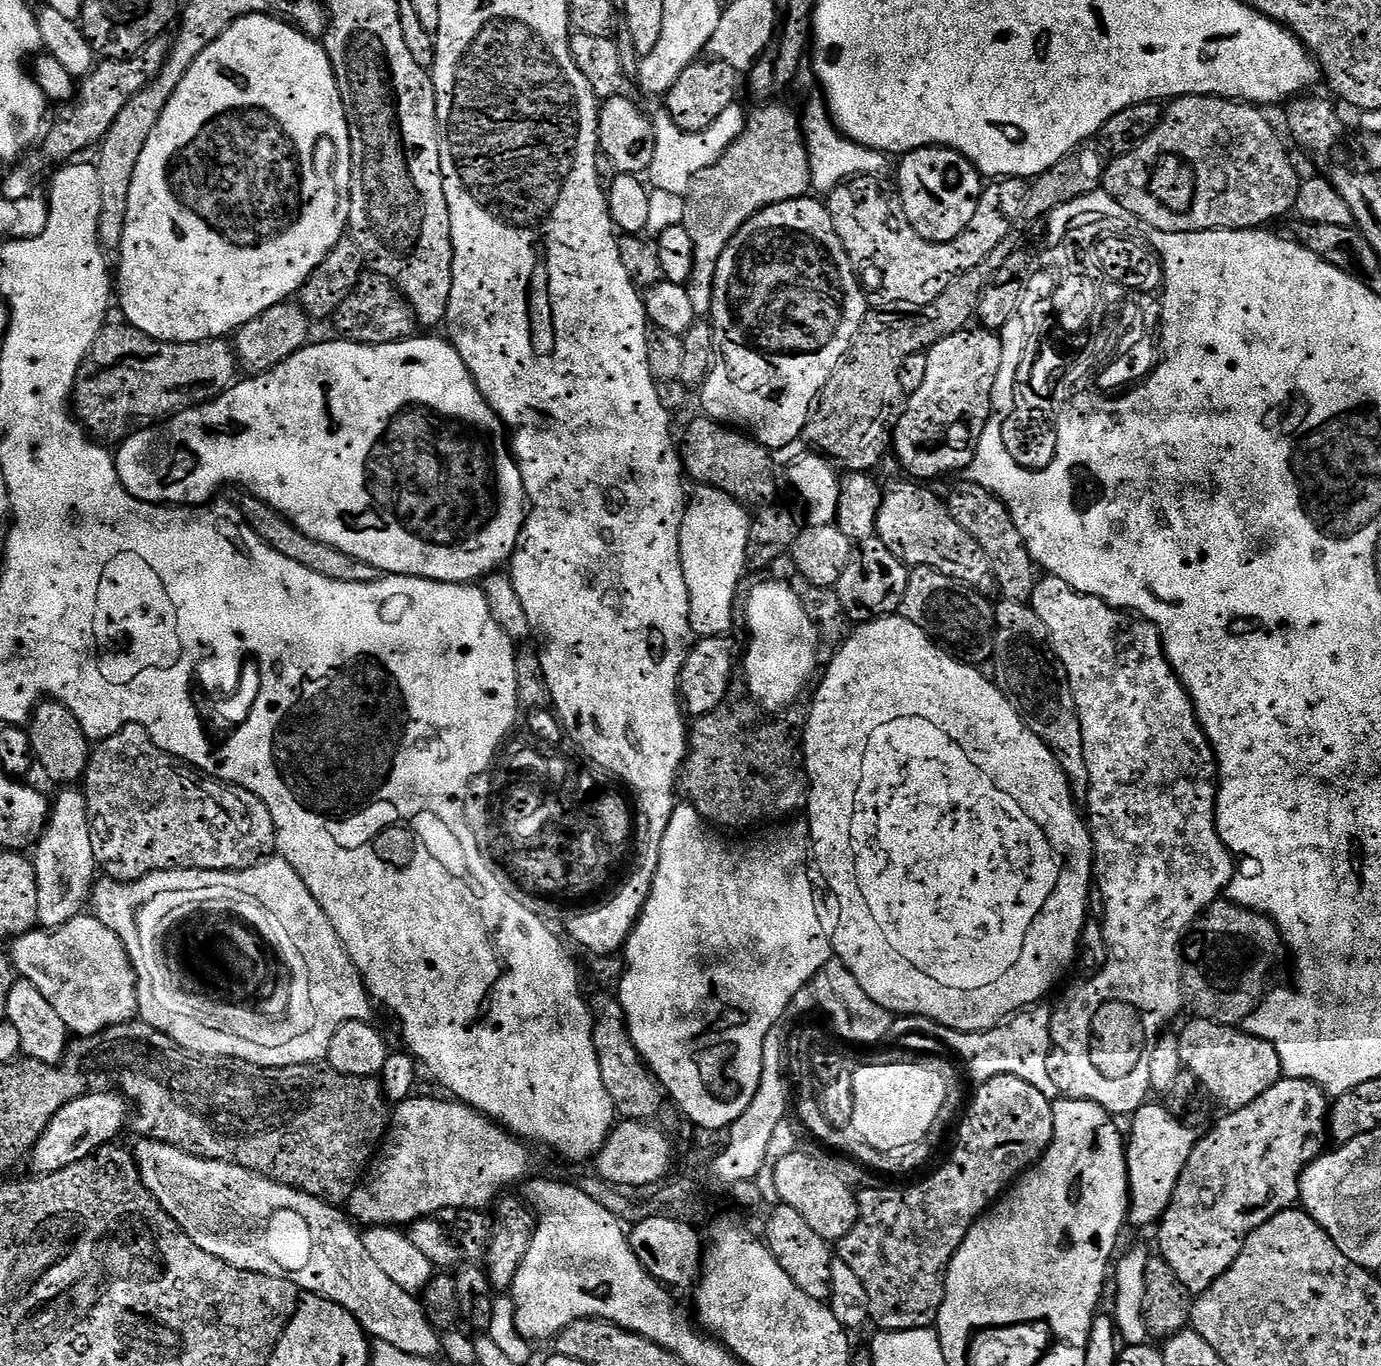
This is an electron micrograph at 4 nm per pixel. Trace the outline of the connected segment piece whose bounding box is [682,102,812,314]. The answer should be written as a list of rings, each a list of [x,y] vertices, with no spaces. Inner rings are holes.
[[[764,102],[753,112],[746,116],[746,127],[742,135],[732,143],[714,162],[714,166],[706,166],[692,180],[686,195],[684,196],[684,222],[683,231],[688,231],[688,240],[692,243],[692,269],[688,272],[686,287],[690,294],[690,302],[694,302],[694,310],[698,314],[704,314],[712,307],[712,291],[714,290],[714,274],[718,270],[718,258],[726,250],[730,238],[738,234],[738,230],[754,214],[761,212],[763,208],[774,206],[778,202],[787,200],[799,200],[809,195],[812,186],[810,174],[810,158],[808,148],[804,144],[802,135],[802,120],[792,108],[787,108],[781,102]]]

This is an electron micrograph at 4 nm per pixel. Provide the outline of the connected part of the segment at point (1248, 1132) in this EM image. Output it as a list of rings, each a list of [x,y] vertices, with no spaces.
[[[1282,1078],[1262,1098],[1254,1098],[1250,1106],[1224,1114],[1205,1136],[1197,1139],[1168,1209],[1158,1221],[1159,1255],[1170,1262],[1170,1270],[1178,1274],[1189,1293],[1205,1292],[1238,1258],[1251,1232],[1299,1201],[1300,1175],[1322,1152],[1320,1139],[1326,1136],[1329,1107],[1329,1097],[1314,1082]]]

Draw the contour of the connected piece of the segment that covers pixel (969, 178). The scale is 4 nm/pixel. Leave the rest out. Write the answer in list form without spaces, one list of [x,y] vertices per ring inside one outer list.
[[[939,146],[919,148],[913,152],[903,153],[901,160],[904,161],[901,162],[900,173],[896,176],[897,182],[900,183],[898,195],[906,210],[906,218],[910,222],[910,226],[914,226],[914,230],[918,230],[918,234],[922,238],[935,244],[945,244],[958,238],[958,234],[962,234],[966,230],[970,218],[974,218],[976,203],[980,201],[980,193],[986,187],[980,171],[962,154],[958,154],[952,148]]]

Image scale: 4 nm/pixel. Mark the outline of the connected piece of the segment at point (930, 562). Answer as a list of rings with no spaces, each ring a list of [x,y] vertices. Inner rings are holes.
[[[907,479],[883,489],[882,506],[878,510],[876,536],[903,564],[918,568],[935,568],[947,576],[955,576],[957,580],[974,588],[978,592],[992,594],[997,591],[996,579],[990,566],[990,558],[954,522],[948,512],[947,503],[931,492],[931,487],[920,482],[909,482]],[[905,480],[905,481],[904,481]],[[912,483],[912,484],[907,484]]]

